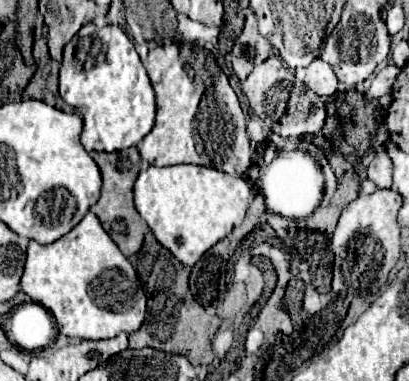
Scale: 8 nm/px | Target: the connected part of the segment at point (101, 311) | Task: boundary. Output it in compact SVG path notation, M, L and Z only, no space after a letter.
M93 212L53 244L29 242L21 290L51 310L59 332L69 338L103 340L121 332L131 334L141 328L147 312L147 296L137 272Z

